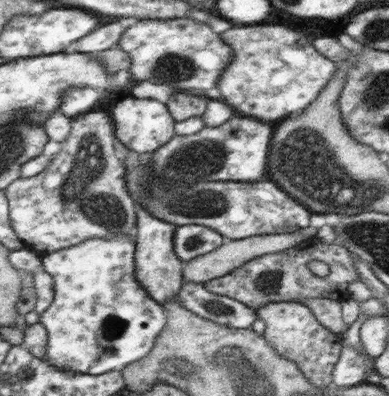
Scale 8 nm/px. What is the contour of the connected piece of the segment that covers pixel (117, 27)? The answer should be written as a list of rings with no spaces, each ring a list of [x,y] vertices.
[[[113,19],[111,23],[105,23],[101,25],[97,31],[93,31],[93,35],[85,35],[77,43],[77,47],[71,47],[71,51],[65,51],[65,53],[93,53],[93,51],[105,51],[105,49],[111,49],[117,39],[121,37],[121,31],[125,31],[125,27],[131,27],[137,19]]]

